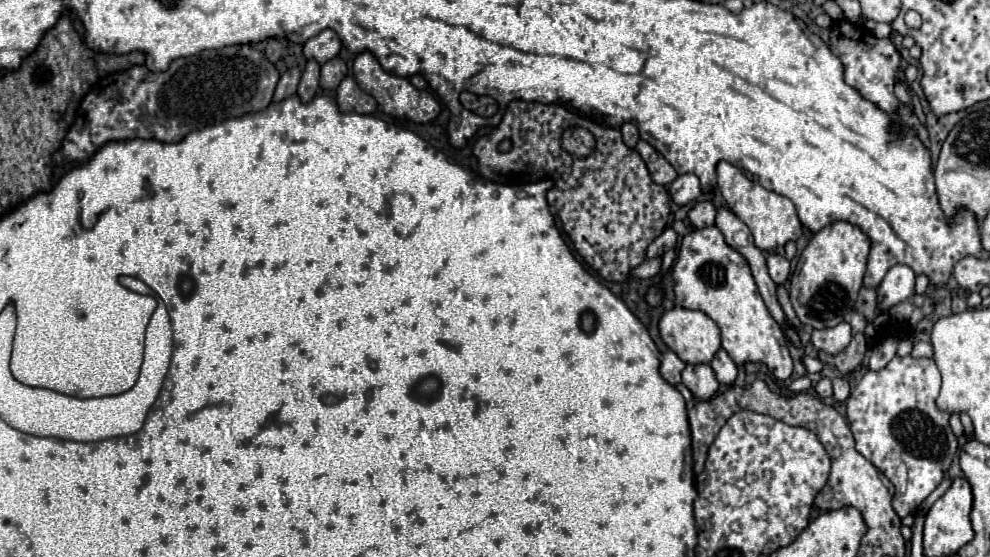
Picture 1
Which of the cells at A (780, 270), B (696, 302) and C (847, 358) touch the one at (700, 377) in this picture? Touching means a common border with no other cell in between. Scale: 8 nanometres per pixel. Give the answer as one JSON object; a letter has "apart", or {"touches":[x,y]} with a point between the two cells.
{"A":"apart","B":"apart","C":"apart"}

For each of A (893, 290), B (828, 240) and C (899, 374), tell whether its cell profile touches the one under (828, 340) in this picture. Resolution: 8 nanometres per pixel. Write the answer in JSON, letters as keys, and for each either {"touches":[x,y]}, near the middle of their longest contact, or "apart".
{"A":"apart","B":{"touches":[828,327]},"C":"apart"}

